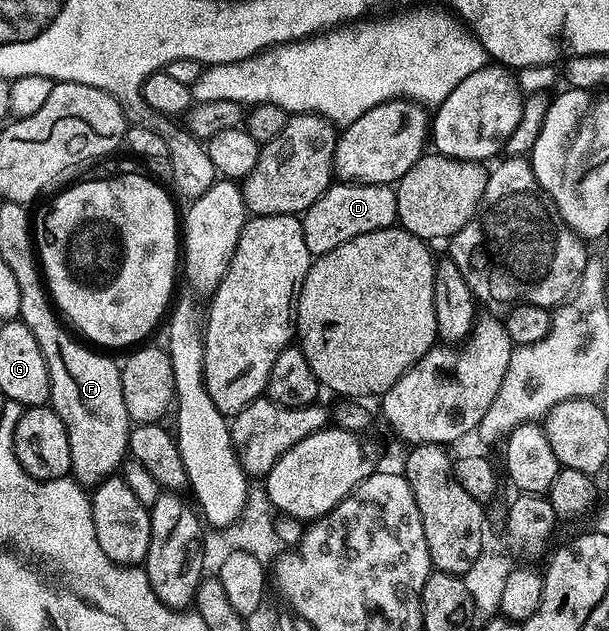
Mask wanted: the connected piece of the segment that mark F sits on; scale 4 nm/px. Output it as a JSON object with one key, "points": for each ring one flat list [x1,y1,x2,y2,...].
{"points":[[48,294,44,299,33,299,33,297,21,299,20,306,20,322,24,323,37,338,37,345,40,346,42,355,46,359,47,368,50,371,51,398,49,403,61,417,61,421,65,425,66,435,69,437,72,476,76,482,84,487,98,486,120,468,129,451,128,437,131,422,128,417,128,410,125,408,125,399,122,396,120,366,117,361,115,363,111,358,105,356,108,354,98,350,95,350,96,352,91,351,78,338,73,339,71,337,72,332,65,325,65,328,61,325,60,316,54,309]]}

